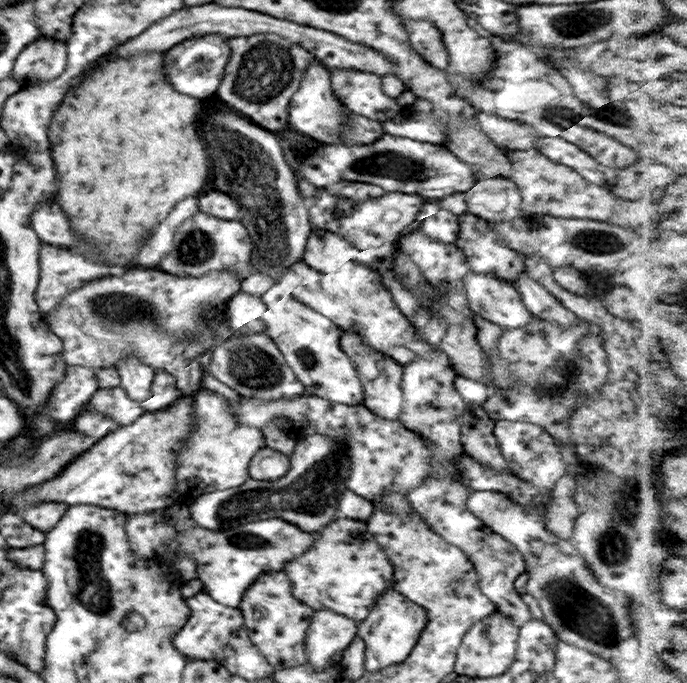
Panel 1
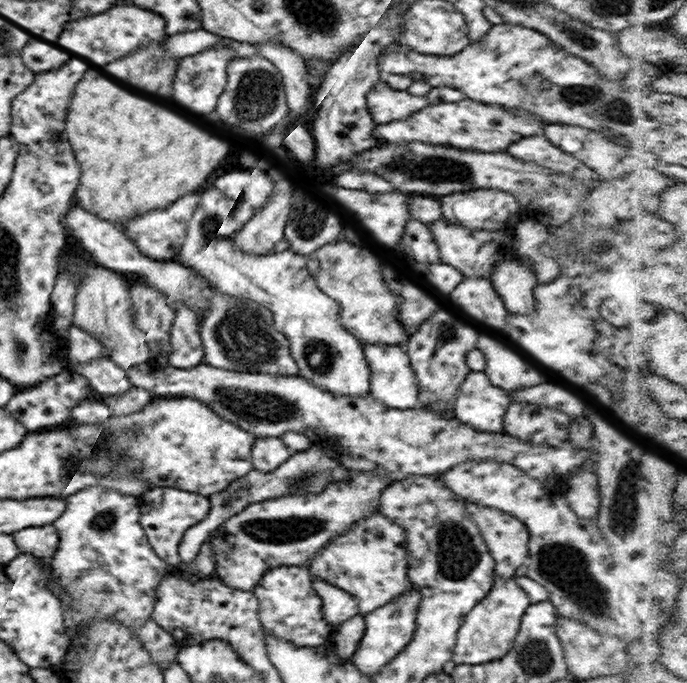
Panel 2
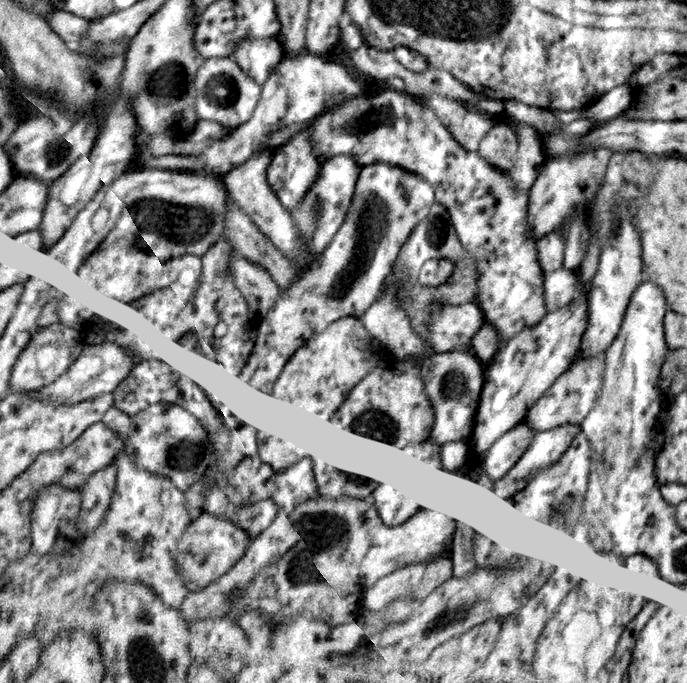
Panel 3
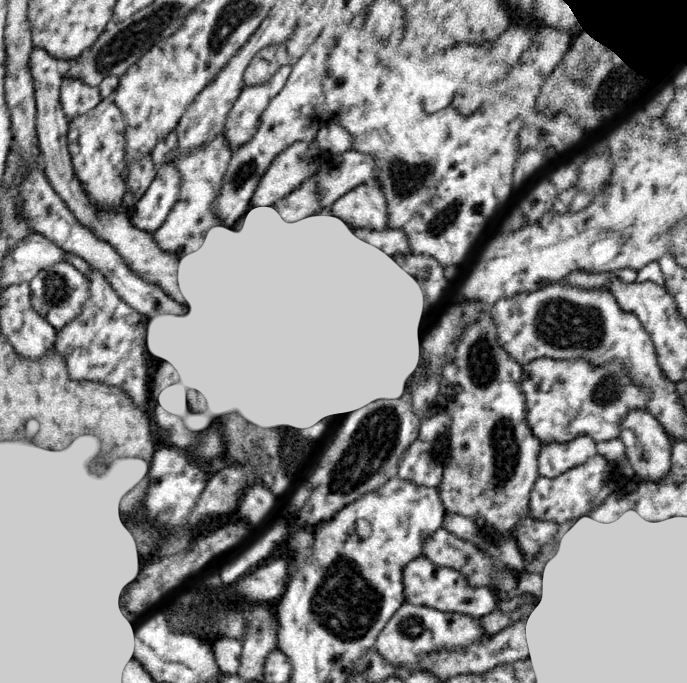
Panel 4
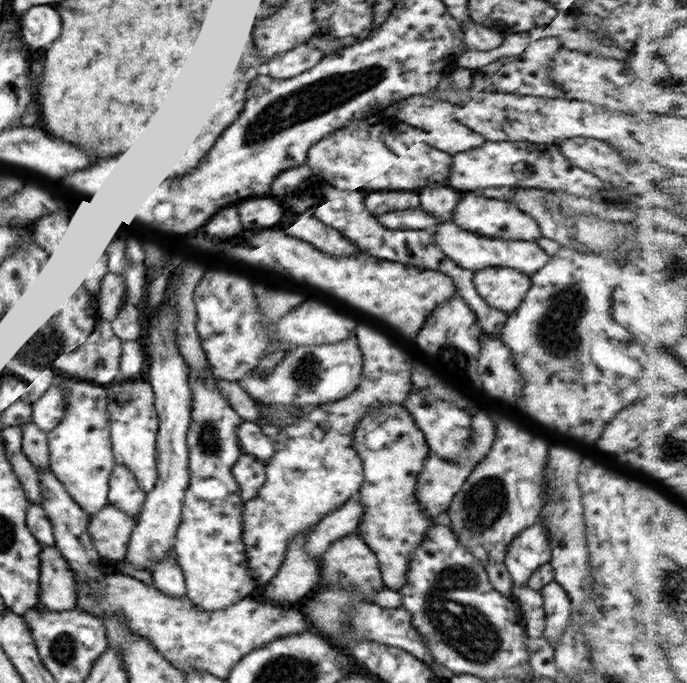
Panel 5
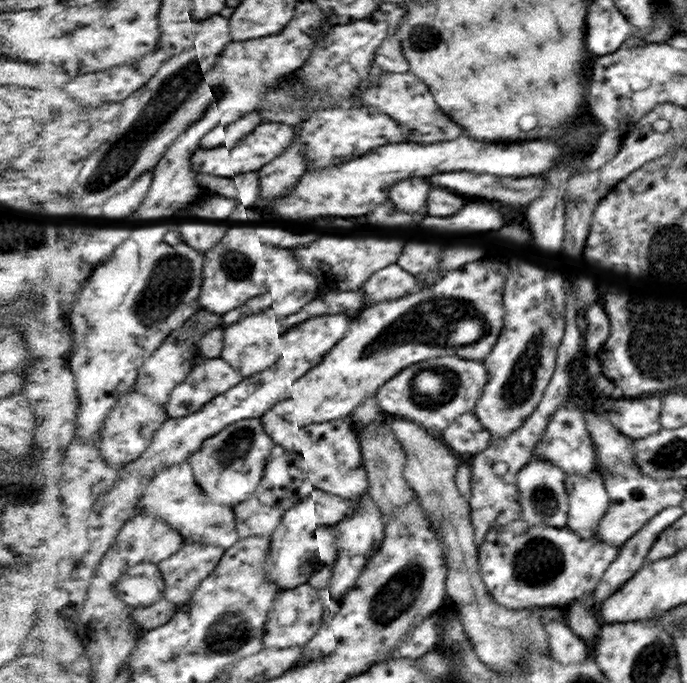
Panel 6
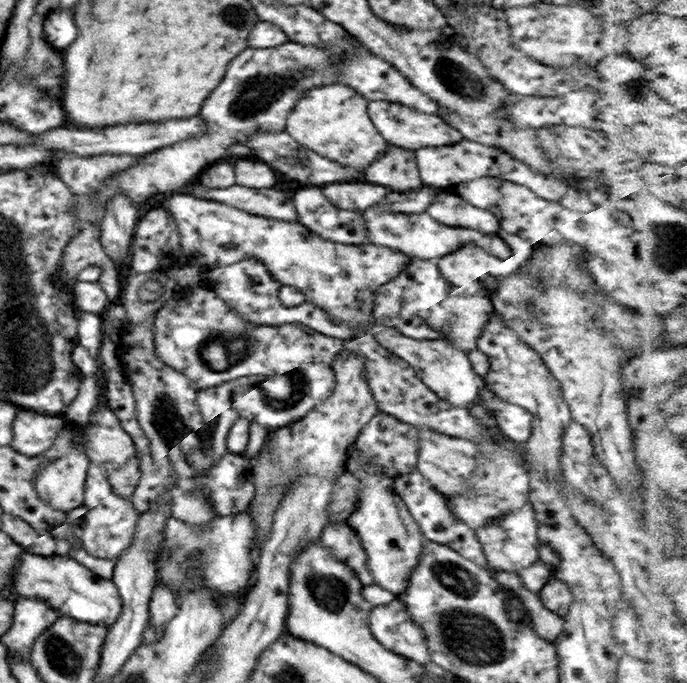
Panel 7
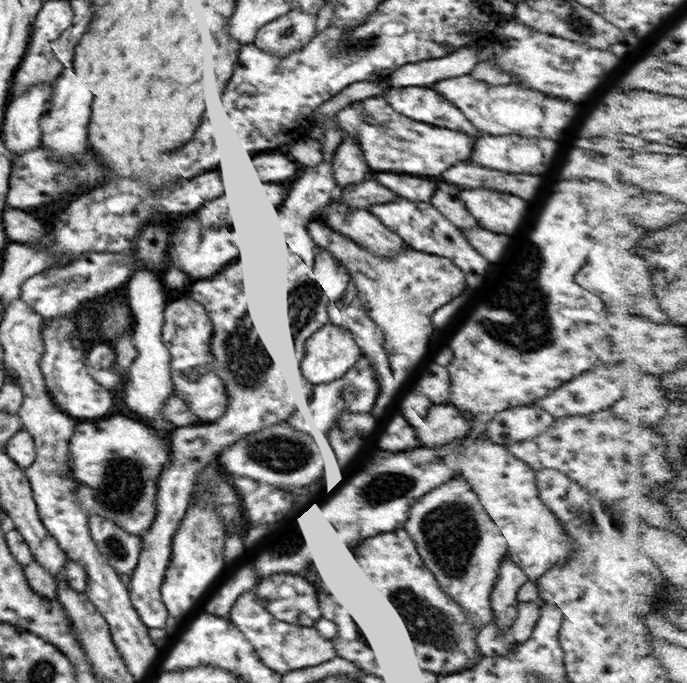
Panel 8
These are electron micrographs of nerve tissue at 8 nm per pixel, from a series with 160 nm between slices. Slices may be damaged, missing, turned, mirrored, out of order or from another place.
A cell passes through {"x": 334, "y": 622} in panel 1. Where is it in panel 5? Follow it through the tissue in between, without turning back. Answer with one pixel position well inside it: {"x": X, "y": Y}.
{"x": 349, "y": 563}

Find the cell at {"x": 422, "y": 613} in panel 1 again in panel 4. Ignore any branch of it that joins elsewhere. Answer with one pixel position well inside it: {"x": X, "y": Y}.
{"x": 649, "y": 450}

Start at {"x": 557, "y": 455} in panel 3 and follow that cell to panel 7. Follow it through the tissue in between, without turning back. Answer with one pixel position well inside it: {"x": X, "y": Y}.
{"x": 405, "y": 126}

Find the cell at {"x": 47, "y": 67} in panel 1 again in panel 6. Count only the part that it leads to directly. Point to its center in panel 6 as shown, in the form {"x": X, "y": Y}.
{"x": 607, "y": 29}

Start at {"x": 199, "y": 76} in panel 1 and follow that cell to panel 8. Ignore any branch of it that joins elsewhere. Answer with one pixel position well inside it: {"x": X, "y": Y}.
{"x": 260, "y": 3}

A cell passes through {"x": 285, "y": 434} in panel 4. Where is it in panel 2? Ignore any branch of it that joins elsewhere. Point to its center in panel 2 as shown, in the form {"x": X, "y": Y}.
{"x": 236, "y": 336}

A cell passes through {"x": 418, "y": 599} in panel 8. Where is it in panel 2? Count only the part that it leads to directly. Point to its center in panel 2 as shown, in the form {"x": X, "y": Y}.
{"x": 370, "y": 560}

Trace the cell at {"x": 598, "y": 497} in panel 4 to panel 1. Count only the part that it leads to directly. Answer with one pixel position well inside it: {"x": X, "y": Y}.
{"x": 277, "y": 623}

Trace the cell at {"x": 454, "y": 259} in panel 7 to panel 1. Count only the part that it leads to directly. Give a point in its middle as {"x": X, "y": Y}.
{"x": 495, "y": 299}

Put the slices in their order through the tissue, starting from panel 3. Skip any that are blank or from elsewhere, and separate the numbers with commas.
3, 6, 7, 5, 8, 4, 2, 1

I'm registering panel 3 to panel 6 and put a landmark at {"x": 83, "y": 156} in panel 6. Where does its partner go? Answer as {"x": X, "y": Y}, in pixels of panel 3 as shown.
{"x": 462, "y": 637}

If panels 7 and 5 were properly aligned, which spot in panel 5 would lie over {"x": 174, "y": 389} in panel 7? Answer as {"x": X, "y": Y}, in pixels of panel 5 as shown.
{"x": 215, "y": 364}

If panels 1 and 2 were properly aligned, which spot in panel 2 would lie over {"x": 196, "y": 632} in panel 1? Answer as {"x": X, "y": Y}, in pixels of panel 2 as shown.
{"x": 196, "y": 621}

